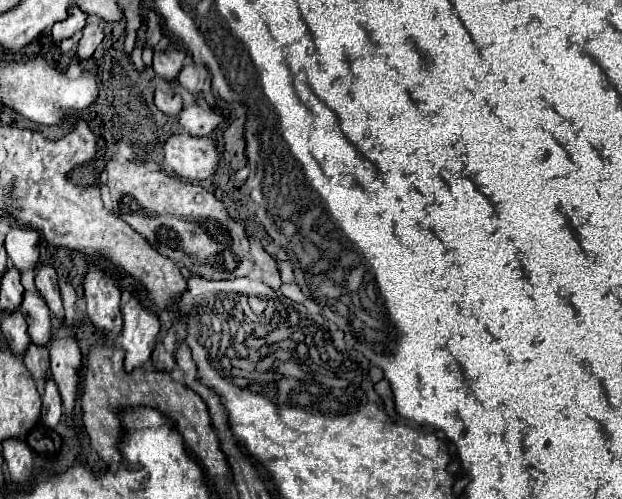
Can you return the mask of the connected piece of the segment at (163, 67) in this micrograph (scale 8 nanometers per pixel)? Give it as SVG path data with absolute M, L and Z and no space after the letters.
M166 50L162 54L154 54L154 72L166 82L174 82L180 74L186 60L186 52L182 50Z

